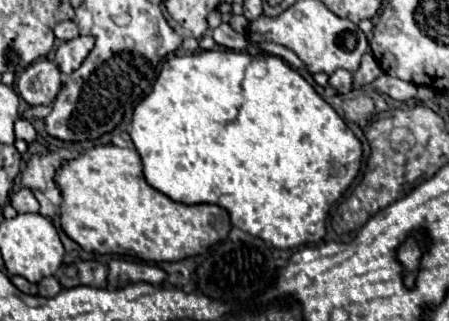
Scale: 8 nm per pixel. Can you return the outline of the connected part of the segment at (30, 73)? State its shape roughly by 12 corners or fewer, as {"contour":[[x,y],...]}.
{"contour":[[47,58],[19,74],[17,88],[31,106],[51,104],[61,70]]}

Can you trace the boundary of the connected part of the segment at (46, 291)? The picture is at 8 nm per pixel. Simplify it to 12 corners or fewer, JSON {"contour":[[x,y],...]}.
{"contour":[[53,276],[43,278],[39,294],[53,298],[61,292],[61,284]]}

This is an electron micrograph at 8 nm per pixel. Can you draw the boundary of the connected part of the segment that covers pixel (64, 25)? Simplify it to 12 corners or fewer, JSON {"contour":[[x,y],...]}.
{"contour":[[67,20],[55,26],[59,40],[73,40],[79,36],[75,22]]}

